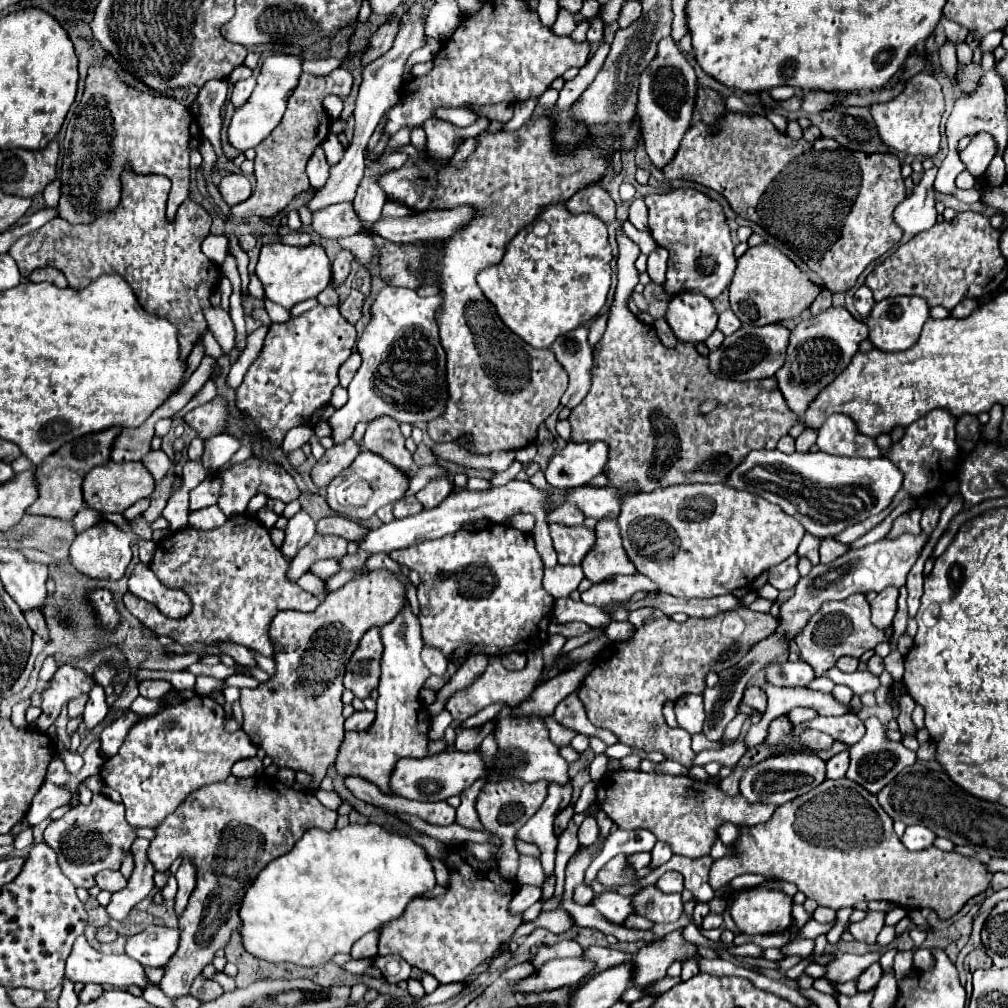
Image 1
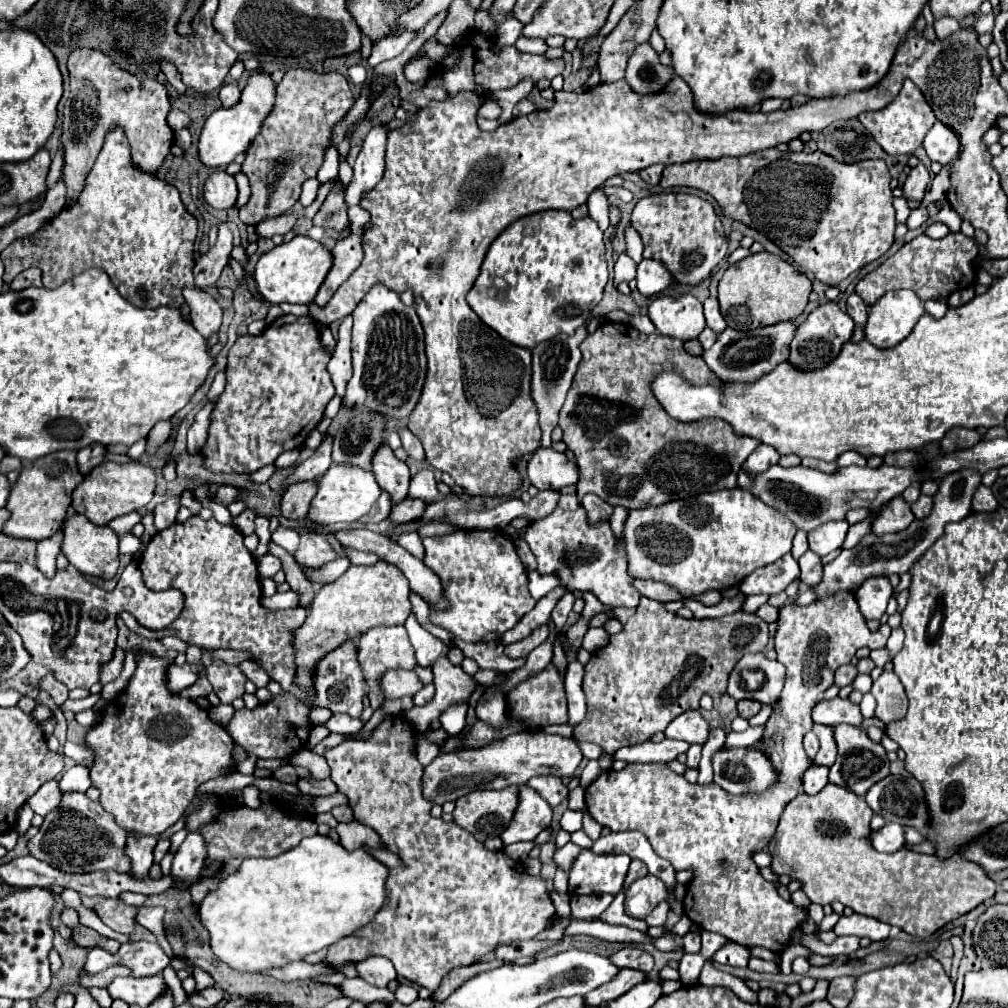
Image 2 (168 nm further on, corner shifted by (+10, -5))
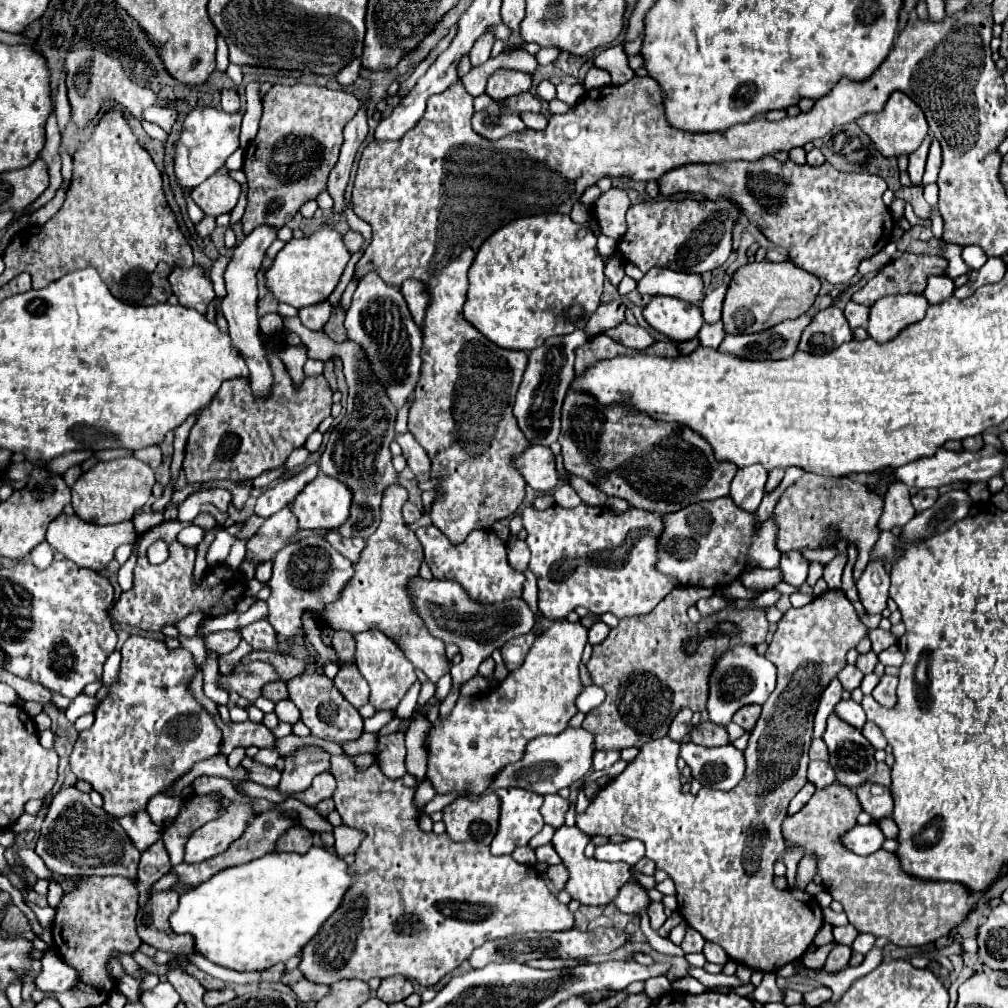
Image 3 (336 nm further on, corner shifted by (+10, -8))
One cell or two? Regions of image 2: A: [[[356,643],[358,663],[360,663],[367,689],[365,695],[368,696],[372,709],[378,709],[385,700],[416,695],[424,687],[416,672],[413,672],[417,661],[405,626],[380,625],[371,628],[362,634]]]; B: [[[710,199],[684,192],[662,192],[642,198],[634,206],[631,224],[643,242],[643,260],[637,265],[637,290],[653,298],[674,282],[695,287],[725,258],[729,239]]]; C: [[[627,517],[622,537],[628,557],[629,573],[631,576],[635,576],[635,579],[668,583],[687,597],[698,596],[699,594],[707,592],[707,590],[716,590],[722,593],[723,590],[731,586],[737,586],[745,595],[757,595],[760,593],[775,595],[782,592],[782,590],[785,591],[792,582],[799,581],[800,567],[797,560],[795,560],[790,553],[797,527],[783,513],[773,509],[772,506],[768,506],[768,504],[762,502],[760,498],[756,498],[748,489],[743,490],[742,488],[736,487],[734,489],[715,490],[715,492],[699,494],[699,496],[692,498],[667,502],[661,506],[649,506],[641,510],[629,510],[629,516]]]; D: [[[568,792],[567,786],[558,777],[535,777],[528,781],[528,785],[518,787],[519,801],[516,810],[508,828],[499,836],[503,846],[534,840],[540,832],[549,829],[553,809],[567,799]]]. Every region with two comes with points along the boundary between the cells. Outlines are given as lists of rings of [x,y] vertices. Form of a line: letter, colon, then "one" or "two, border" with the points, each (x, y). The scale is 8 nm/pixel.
A: two, border (412, 671), (401, 668), (389, 669), (380, 678), (380, 689), (385, 699)
B: two, border (644, 258), (657, 259), (668, 270), (675, 281)
C: two, border (789, 552), (787, 551), (778, 559), (754, 569), (738, 586)
D: two, border (528, 785), (541, 796), (553, 808)

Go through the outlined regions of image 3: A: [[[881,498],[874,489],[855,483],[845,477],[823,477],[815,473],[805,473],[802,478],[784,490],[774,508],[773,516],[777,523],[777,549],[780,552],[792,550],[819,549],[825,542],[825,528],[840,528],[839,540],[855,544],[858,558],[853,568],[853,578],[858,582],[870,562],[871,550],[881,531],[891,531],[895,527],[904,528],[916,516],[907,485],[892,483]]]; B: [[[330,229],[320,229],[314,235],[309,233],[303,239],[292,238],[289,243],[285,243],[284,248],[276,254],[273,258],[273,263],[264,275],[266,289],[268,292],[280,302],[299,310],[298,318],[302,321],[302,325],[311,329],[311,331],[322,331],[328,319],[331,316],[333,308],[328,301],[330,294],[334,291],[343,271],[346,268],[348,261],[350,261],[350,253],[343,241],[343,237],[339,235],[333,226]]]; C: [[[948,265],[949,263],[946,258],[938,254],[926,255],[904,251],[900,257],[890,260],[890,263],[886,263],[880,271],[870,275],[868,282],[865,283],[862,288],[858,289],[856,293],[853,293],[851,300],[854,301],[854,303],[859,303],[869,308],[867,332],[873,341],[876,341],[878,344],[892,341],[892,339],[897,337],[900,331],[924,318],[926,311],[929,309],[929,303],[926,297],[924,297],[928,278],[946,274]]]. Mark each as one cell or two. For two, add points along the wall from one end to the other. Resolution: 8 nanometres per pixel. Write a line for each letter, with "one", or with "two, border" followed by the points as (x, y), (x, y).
A: two, border (883, 498), (881, 513), (877, 521), (880, 531)
B: two, border (327, 300), (303, 306), (299, 310)
C: two, border (923, 294), (898, 293), (882, 296), (869, 308)

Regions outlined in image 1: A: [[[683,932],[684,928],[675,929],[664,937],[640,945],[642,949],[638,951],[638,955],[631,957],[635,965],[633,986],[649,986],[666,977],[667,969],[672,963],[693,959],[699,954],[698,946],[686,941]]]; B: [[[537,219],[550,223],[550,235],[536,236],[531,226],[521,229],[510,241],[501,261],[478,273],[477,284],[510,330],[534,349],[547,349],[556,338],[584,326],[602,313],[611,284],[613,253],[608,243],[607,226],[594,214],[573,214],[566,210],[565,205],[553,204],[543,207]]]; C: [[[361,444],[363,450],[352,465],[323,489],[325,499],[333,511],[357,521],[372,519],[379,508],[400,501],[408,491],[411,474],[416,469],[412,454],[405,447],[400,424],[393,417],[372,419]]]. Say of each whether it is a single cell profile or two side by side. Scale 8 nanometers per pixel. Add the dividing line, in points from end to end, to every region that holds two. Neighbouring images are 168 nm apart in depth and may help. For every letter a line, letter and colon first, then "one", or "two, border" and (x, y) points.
A: one
B: one
C: two, border (363, 450), (367, 449), (381, 454), (391, 464), (397, 465), (410, 475)

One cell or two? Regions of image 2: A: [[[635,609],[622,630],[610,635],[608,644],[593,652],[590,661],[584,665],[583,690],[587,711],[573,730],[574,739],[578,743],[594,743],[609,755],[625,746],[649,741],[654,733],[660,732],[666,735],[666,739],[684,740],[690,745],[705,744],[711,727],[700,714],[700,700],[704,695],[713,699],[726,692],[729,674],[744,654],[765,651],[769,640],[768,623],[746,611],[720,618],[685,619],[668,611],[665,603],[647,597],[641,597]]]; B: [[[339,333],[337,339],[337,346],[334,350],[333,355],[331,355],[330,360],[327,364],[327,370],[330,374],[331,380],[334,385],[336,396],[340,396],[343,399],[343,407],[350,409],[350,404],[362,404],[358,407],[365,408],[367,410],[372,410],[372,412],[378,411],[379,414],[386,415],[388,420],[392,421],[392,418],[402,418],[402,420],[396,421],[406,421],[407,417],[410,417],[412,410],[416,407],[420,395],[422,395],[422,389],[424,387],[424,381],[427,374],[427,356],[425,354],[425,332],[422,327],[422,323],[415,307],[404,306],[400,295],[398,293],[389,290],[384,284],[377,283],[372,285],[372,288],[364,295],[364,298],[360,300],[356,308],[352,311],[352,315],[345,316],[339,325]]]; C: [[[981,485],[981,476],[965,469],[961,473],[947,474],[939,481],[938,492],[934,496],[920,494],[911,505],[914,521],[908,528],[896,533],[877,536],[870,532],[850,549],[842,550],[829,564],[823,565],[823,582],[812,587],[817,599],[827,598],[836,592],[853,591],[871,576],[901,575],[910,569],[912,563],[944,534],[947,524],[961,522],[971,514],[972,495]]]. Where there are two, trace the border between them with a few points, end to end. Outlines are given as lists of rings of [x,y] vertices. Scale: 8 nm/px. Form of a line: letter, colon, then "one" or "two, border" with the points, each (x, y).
A: two, border (699, 711), (697, 709), (683, 711), (665, 728), (664, 732)
B: two, border (351, 315), (350, 357), (352, 375), (347, 381), (343, 398)
C: two, border (933, 496), (929, 513), (924, 517), (915, 519)

